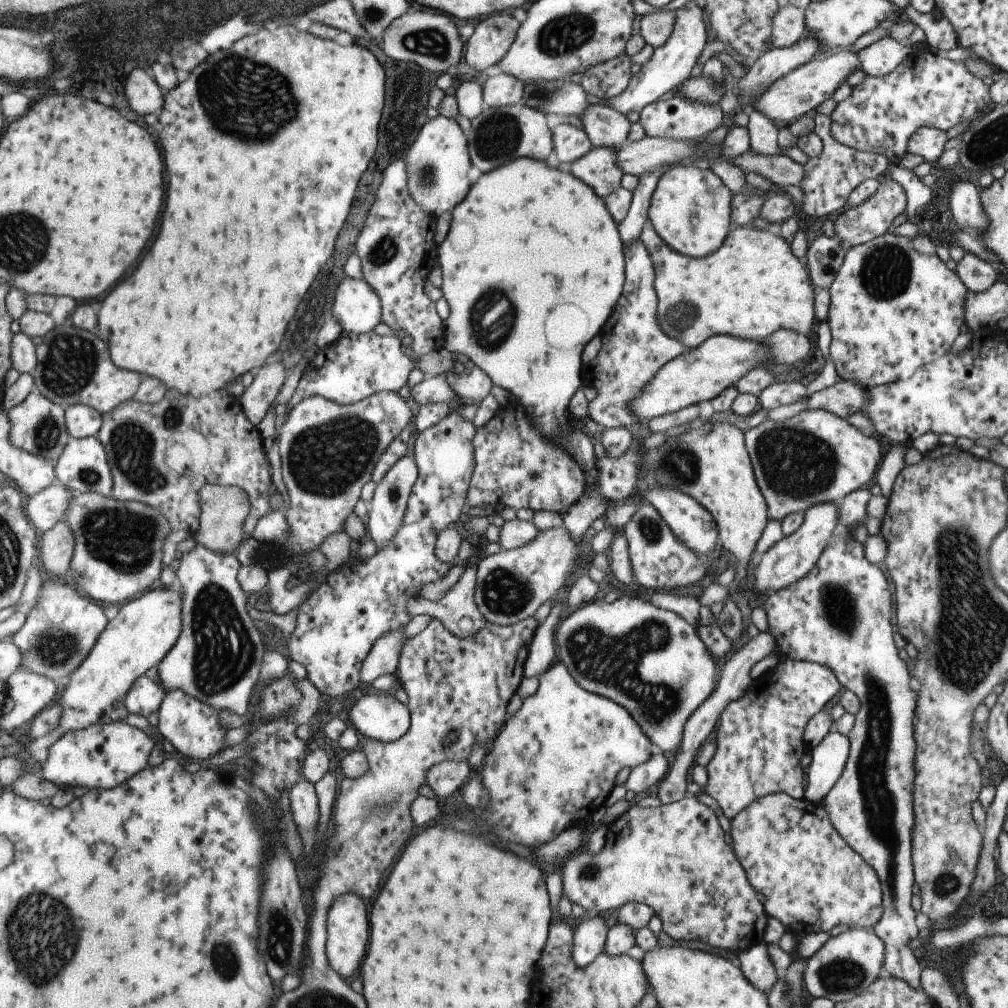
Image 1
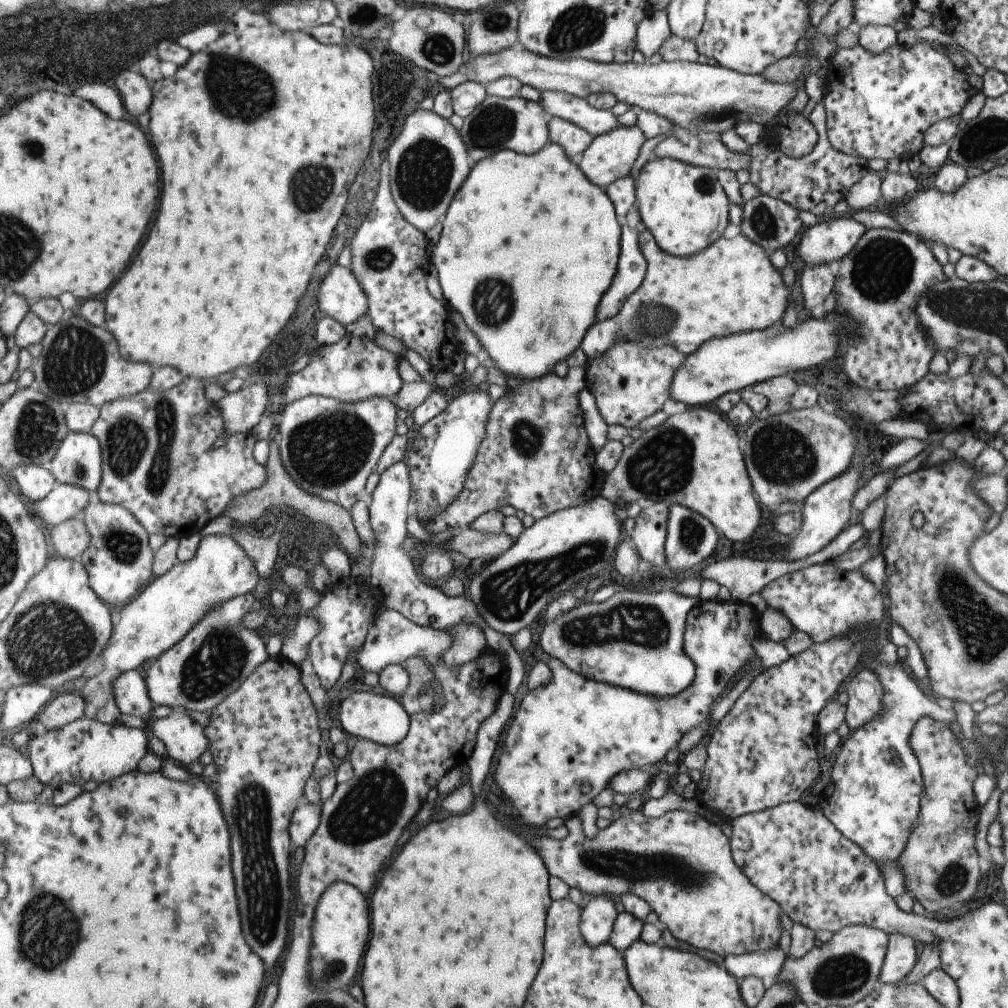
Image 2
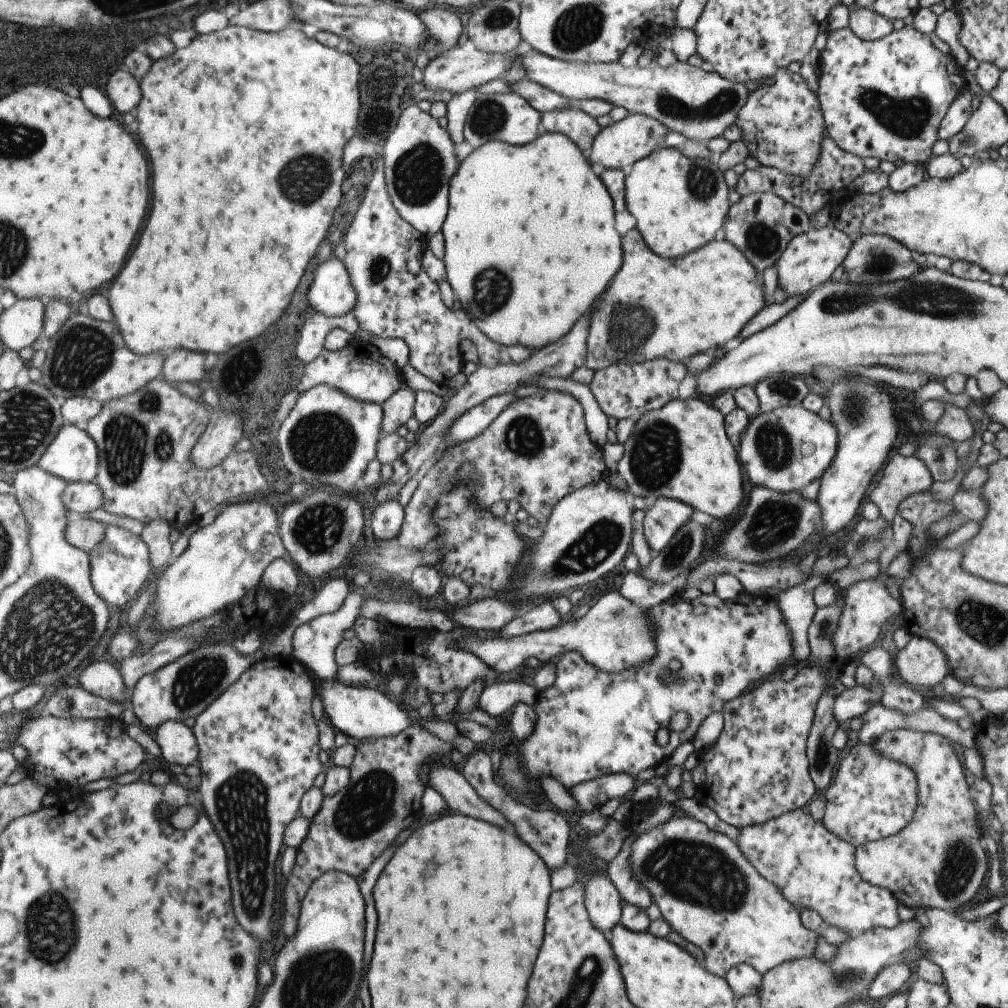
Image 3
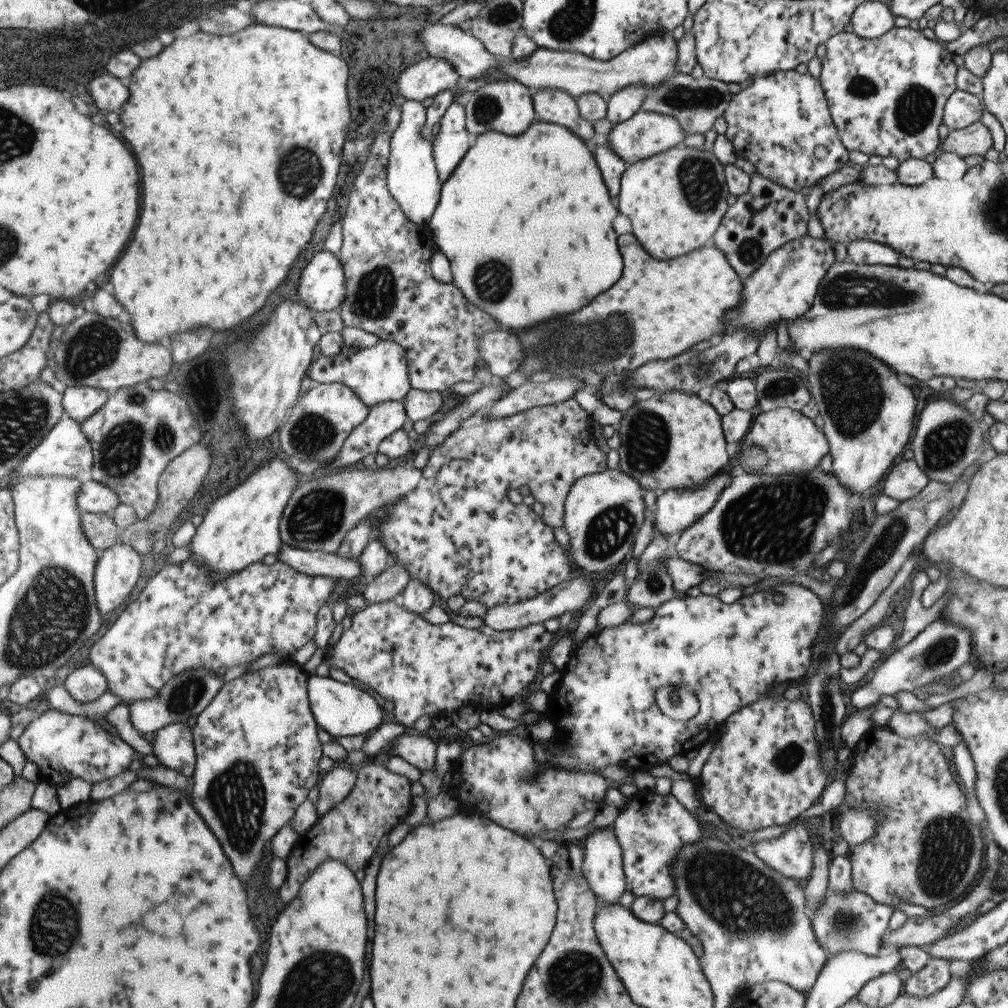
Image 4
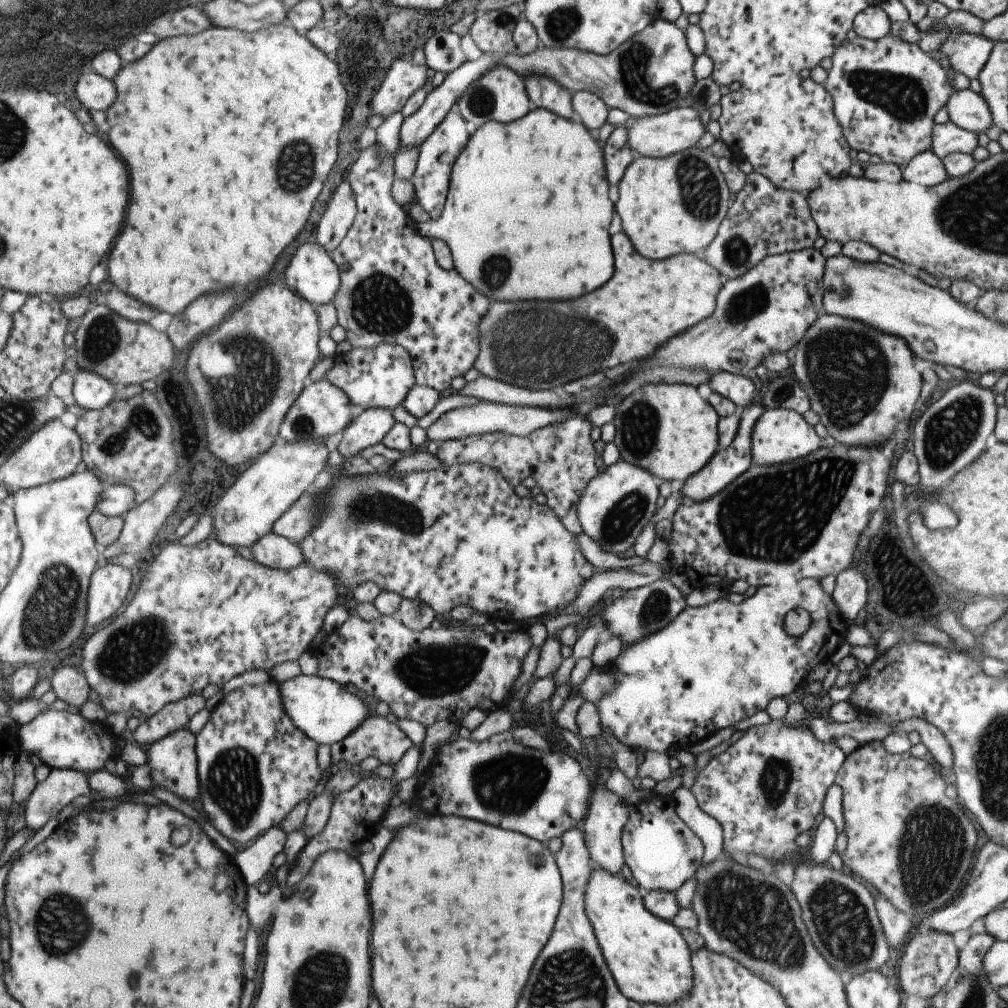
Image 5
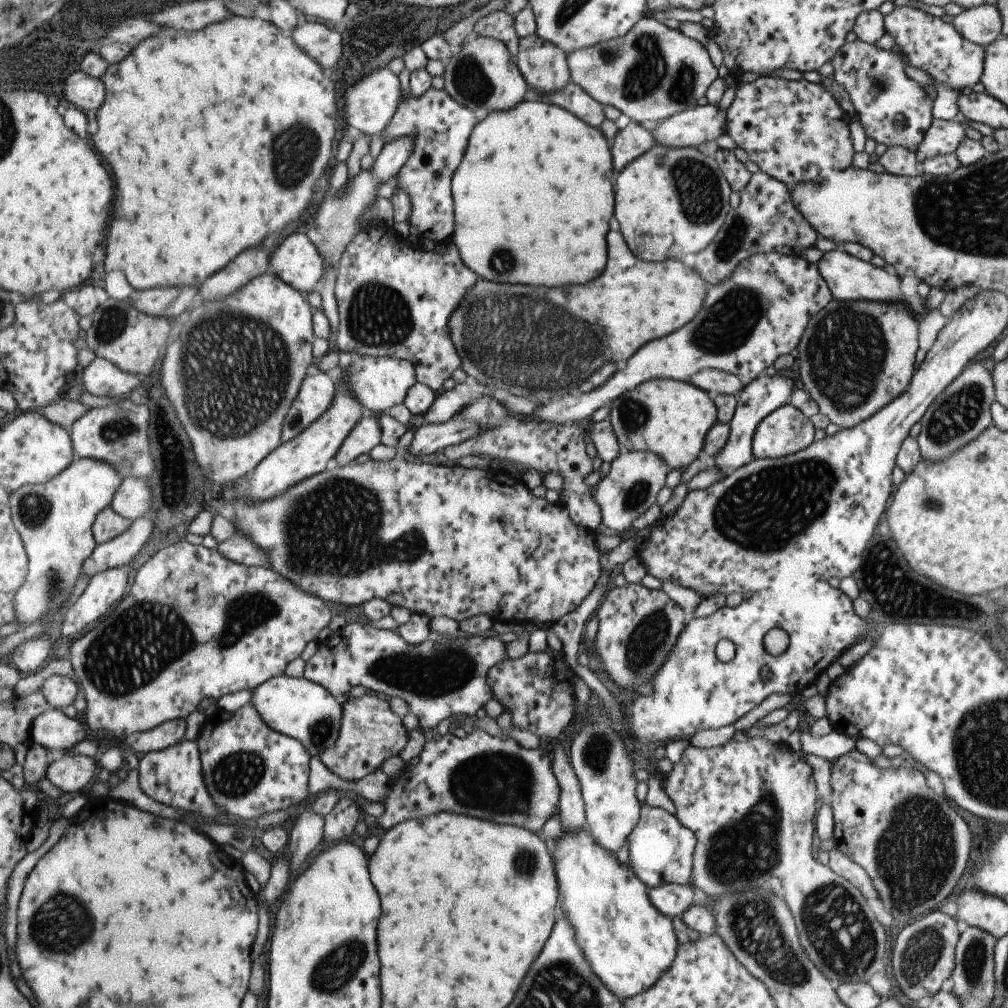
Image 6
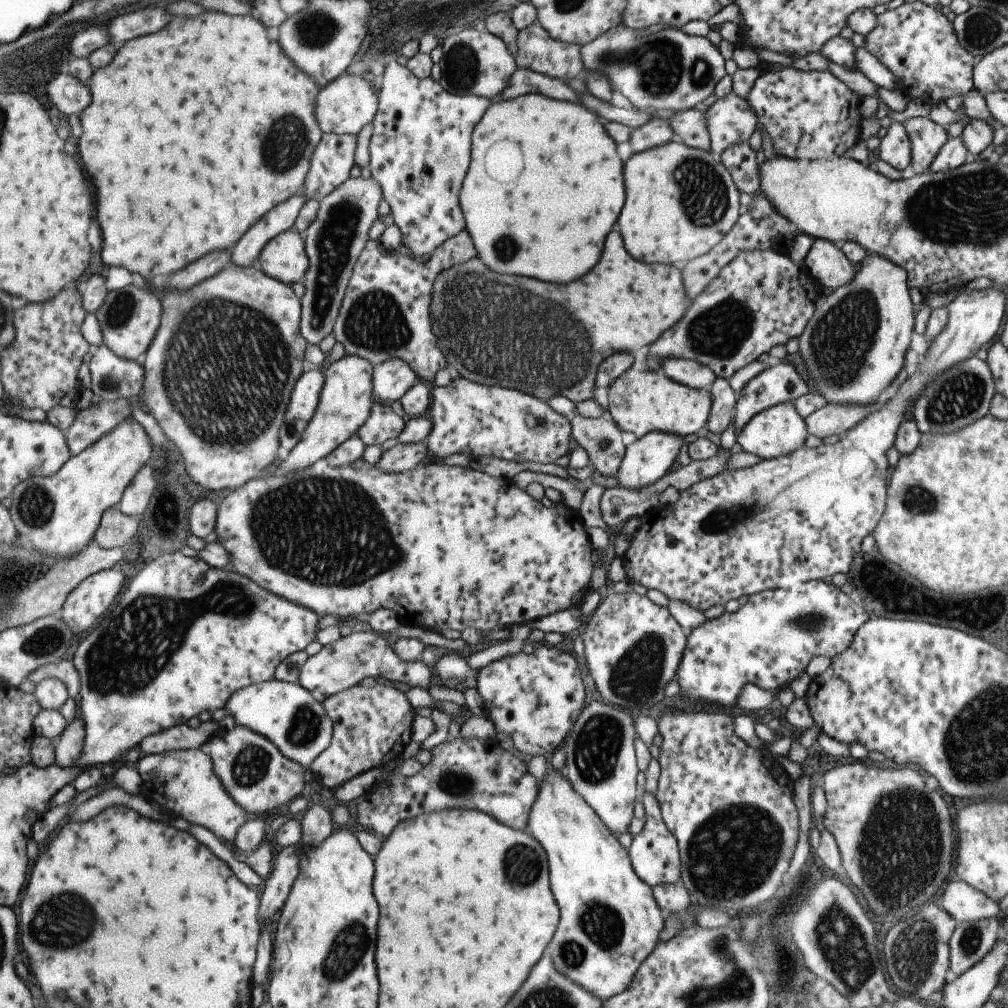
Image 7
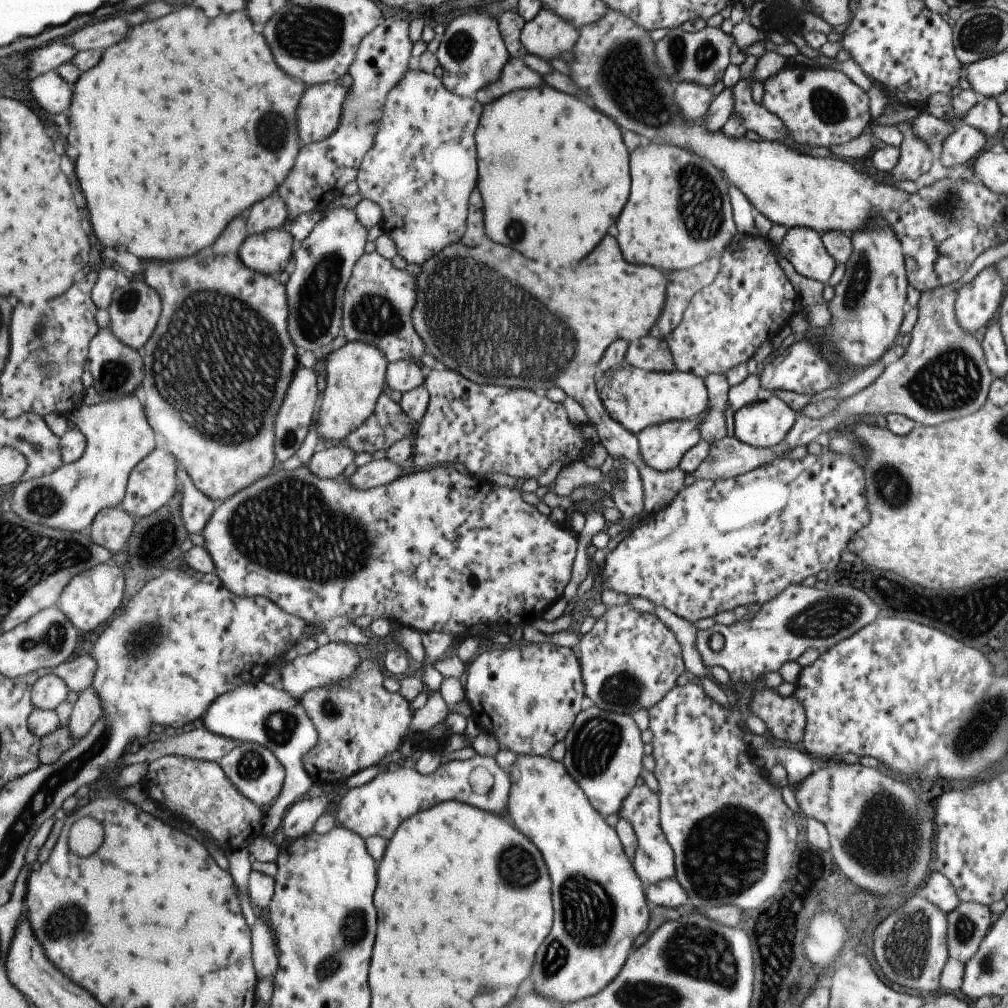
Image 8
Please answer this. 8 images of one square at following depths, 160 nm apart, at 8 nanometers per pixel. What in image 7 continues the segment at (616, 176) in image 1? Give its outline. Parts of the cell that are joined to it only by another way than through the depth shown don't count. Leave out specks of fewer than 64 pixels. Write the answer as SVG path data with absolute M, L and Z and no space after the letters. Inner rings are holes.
M733 91L718 98L705 112L710 149L716 156L728 145L747 141L757 129L756 114L745 99Z

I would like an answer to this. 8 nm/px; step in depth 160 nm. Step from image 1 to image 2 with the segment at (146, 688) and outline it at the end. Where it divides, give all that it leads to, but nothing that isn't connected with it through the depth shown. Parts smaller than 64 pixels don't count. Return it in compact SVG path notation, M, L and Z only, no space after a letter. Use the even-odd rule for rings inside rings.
M141 670L122 672L111 682L112 695L120 714L145 718L152 708Z

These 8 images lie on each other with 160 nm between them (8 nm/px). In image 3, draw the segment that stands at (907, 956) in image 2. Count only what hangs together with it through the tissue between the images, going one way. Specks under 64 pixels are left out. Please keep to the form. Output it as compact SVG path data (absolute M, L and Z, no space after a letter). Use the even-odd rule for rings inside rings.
M900 960L881 969L867 989L869 1000L877 1004L879 1001L899 993L909 978L910 969L909 963L901 963Z

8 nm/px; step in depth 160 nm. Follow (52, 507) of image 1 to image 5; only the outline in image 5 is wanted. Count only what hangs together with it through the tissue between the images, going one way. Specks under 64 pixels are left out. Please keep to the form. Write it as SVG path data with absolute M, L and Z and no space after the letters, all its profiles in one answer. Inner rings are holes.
M115 484L102 488L95 509L107 517L121 517L136 506L129 486Z

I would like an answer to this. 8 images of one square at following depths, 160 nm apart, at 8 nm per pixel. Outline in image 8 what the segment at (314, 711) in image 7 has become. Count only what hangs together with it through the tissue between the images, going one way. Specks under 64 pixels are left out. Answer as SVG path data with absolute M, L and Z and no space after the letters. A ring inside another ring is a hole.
M261 680L243 683L214 698L200 720L203 727L217 736L264 746L283 765L284 781L274 802L264 809L261 834L271 834L279 829L285 808L301 796L306 796L305 792L313 784L303 768L302 756L315 746L317 733L298 700L290 697L278 685L268 685Z

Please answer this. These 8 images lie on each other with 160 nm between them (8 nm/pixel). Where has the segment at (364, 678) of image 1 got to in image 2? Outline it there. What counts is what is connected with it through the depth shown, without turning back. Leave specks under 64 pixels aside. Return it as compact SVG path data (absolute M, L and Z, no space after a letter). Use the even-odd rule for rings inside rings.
M383 608L369 627L363 646L355 657L355 663L360 666L363 673L378 675L385 666L402 665L407 658L419 656L432 661L449 646L451 646L451 638L443 629L435 630L417 626L401 616L399 612Z

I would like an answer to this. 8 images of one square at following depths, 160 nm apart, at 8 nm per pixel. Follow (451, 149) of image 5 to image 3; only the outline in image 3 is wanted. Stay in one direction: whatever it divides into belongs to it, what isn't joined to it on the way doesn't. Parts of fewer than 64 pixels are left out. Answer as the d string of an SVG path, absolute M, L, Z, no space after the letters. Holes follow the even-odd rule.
M463 91L457 93L446 103L446 119L448 123L445 126L445 132L449 135L451 142L456 147L464 141L462 130L466 122L467 111L473 104L476 94L472 91Z

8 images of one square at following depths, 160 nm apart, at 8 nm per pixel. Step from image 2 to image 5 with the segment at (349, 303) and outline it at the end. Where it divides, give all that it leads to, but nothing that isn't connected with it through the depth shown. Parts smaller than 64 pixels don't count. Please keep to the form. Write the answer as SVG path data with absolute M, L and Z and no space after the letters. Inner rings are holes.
M302 243L289 260L283 272L285 284L295 296L313 306L333 302L339 288L339 270L321 246Z

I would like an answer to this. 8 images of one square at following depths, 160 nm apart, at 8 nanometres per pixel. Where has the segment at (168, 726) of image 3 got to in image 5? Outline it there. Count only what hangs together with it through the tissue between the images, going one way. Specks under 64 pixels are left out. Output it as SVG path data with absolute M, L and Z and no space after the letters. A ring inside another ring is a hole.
M187 729L175 730L164 738L153 742L147 748L147 770L151 777L151 786L161 786L163 790L175 794L177 799L197 800L199 782L196 774L196 756L194 752L194 735Z

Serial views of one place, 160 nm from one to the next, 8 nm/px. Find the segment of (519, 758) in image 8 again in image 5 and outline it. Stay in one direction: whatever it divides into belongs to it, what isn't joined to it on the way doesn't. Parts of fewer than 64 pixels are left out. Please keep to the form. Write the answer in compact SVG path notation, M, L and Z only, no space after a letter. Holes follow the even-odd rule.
M591 866L583 890L583 907L615 986L628 1000L639 1005L675 1004L693 988L691 951L680 930L645 910L641 902L643 893L636 885L629 884L621 875Z

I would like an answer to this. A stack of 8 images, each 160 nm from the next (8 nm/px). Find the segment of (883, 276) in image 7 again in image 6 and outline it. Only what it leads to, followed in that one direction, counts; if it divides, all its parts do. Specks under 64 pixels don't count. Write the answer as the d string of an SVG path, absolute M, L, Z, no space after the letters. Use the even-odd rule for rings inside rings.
M831 299L819 312L810 316L797 343L799 378L803 389L818 406L818 412L840 428L855 426L882 406L890 403L909 384L915 370L918 322L912 310L899 301Z

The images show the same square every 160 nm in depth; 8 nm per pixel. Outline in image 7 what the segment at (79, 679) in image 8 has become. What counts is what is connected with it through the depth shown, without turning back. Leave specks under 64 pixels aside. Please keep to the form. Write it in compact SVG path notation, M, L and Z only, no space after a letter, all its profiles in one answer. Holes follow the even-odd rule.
M61 660L40 666L30 672L25 680L37 684L41 679L55 677L60 680L68 692L68 696L77 701L80 687L79 675L73 666L72 660Z

